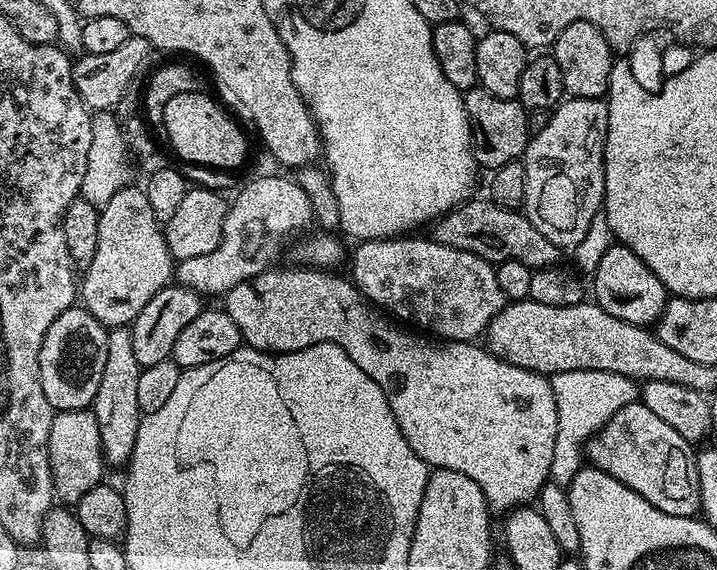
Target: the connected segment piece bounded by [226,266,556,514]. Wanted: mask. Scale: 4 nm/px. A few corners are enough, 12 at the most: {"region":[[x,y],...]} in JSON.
{"region":[[276,266],[226,294],[241,341],[342,346],[410,450],[531,505],[551,379],[428,344],[351,279]]}

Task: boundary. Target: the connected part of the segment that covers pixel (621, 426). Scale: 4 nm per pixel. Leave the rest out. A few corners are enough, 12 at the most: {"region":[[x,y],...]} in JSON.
{"region":[[643,402],[622,406],[586,460],[650,506],[700,512],[693,445]]}

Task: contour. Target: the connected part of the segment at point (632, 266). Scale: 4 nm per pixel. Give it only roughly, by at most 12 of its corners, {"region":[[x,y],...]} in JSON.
{"region":[[619,242],[591,273],[606,314],[655,325],[670,299],[658,274]]}

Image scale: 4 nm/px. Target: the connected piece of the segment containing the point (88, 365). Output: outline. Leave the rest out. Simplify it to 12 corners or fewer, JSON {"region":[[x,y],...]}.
{"region":[[83,306],[46,330],[40,377],[56,412],[91,408],[109,329]]}

